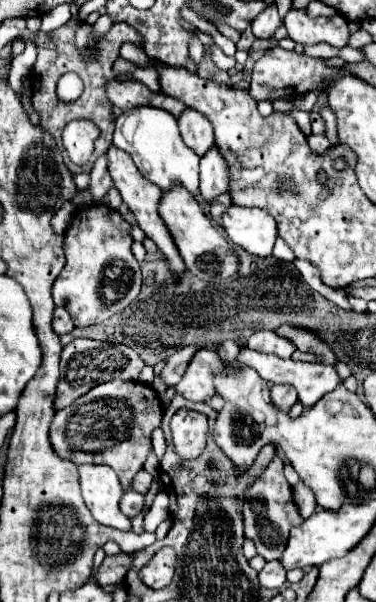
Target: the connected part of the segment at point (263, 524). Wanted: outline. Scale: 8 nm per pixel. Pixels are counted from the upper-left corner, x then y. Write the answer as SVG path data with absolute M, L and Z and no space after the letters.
M274 457L266 471L252 483L244 497L244 535L256 543L258 555L266 561L282 557L282 551L288 543L288 533L292 527L300 525L304 519L298 513L298 507L292 501L292 487L284 477L284 463Z

